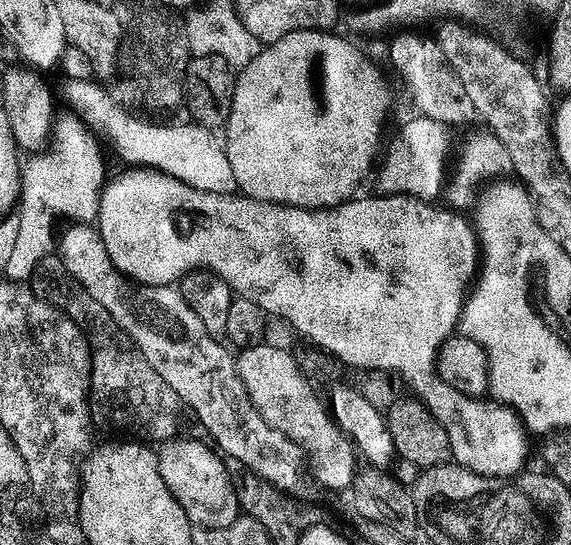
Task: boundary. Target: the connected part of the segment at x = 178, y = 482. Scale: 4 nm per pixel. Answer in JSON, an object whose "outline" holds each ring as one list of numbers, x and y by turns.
{"outline":[[173,438,159,445,158,474,166,482,166,490,174,494,178,506,186,518,198,528,221,528,230,526,241,515,240,503,232,485,232,472,227,468,225,457,211,443,200,440]]}

